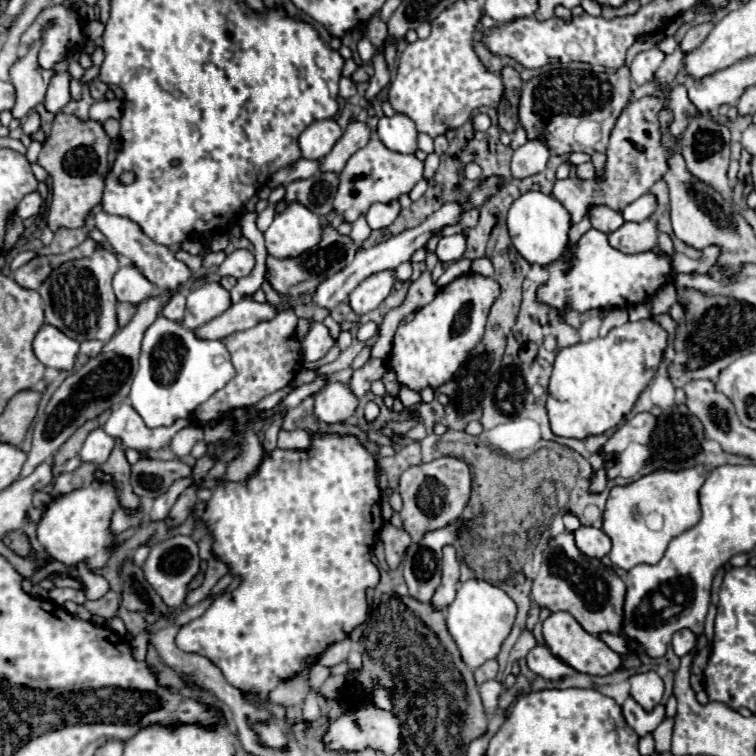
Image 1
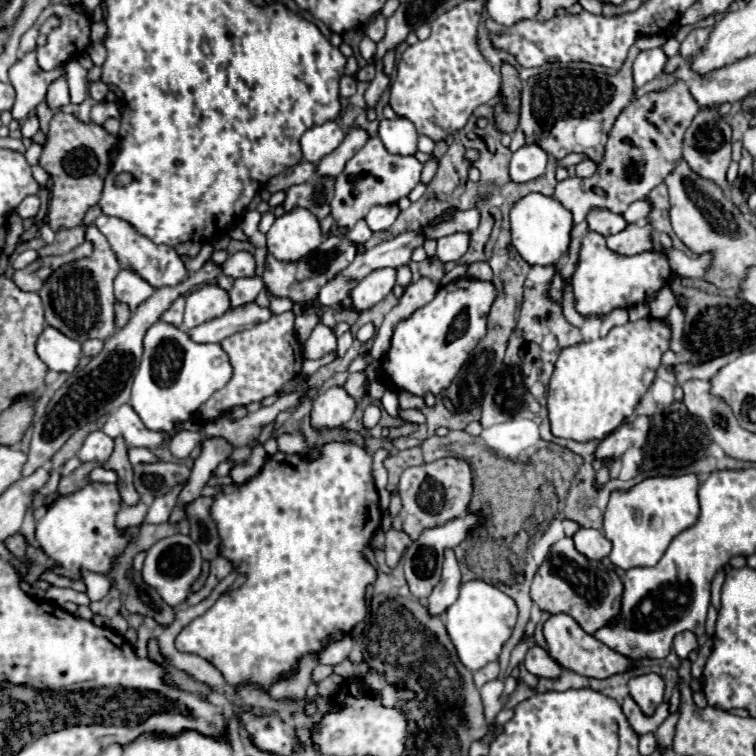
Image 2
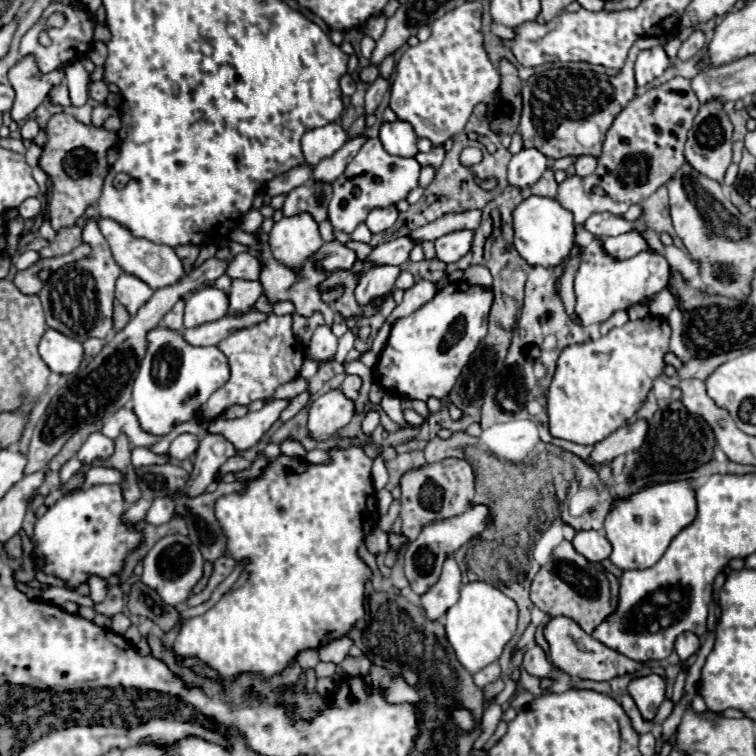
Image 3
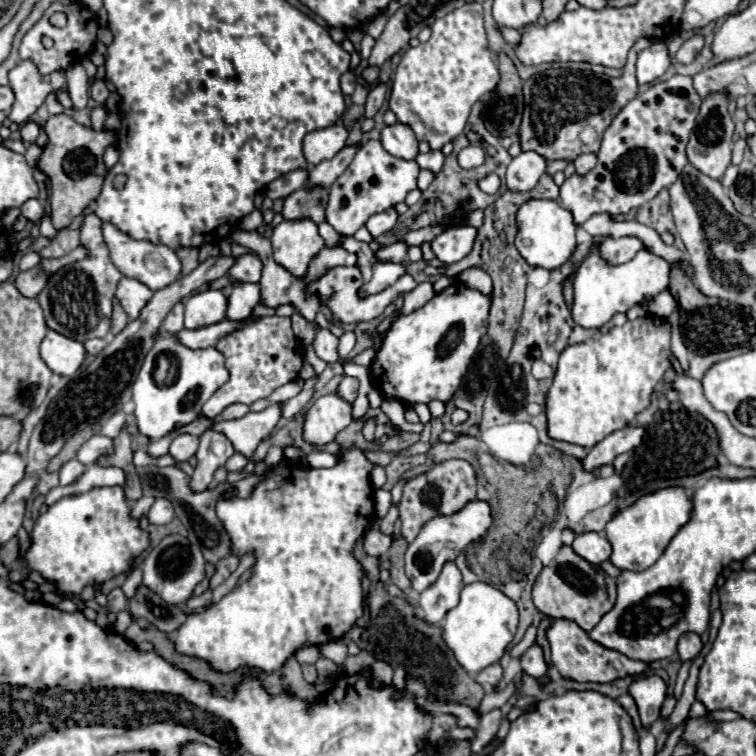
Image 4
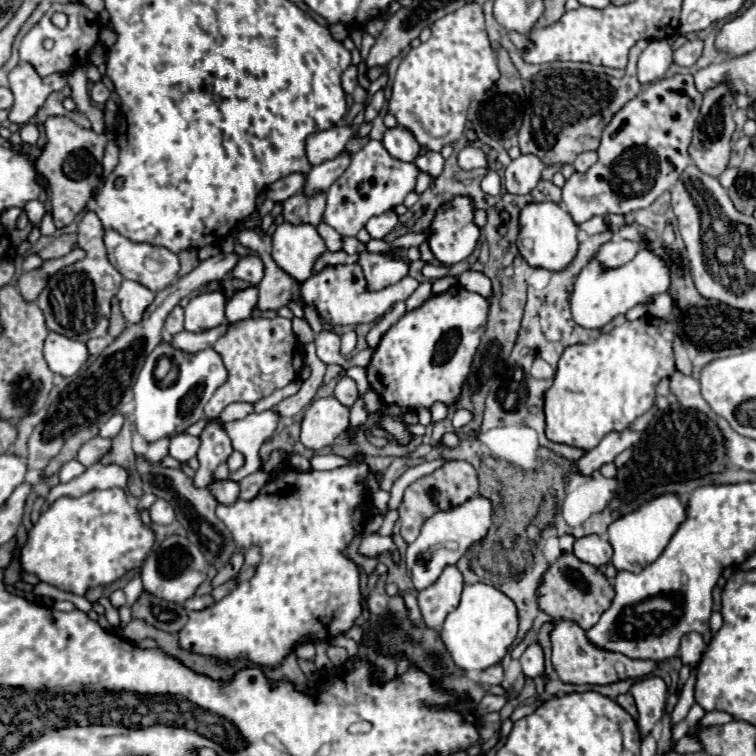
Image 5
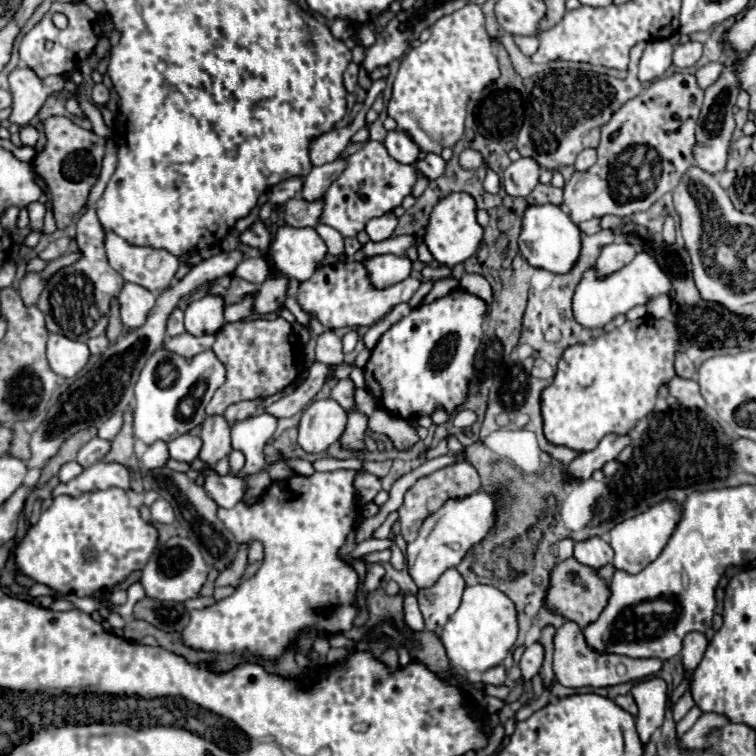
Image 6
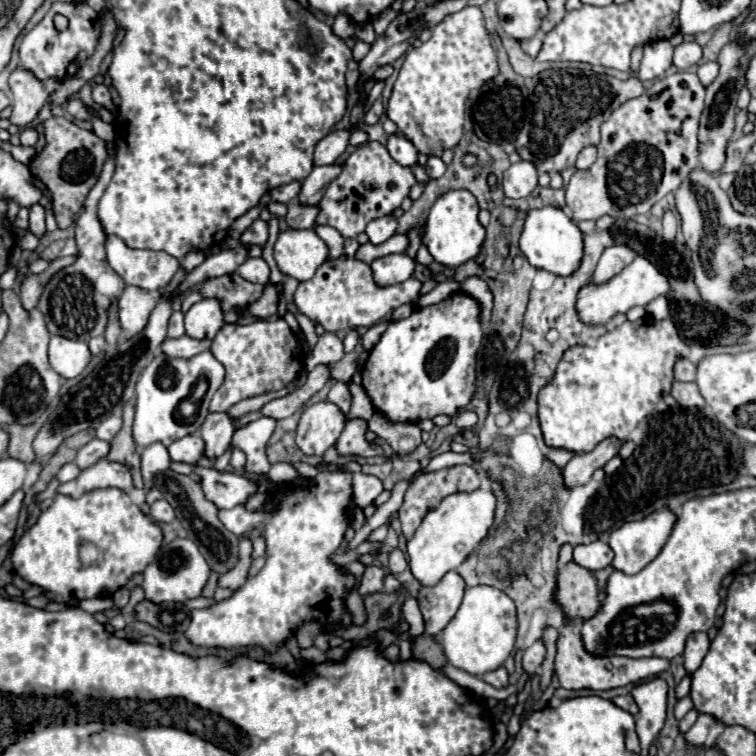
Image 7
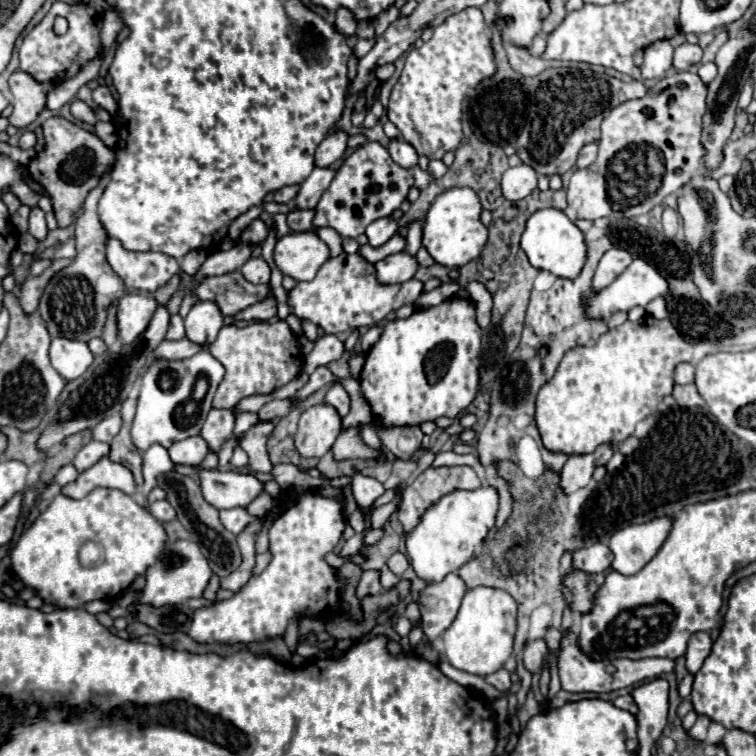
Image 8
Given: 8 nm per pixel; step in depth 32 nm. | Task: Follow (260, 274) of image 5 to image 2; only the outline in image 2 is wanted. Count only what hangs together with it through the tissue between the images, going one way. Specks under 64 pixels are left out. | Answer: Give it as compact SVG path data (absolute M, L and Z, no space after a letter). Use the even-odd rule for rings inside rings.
M236 252L222 264L222 274L230 278L250 278L256 274L256 260L250 252Z

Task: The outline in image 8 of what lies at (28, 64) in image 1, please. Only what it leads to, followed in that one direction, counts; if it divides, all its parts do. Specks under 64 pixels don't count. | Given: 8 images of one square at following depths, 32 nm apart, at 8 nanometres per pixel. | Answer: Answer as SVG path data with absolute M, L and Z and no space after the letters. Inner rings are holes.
M14 72L10 76L10 92L12 92L12 106L14 112L8 118L12 126L24 130L28 128L38 114L46 106L46 94L54 88L54 84L36 84L32 76L26 72Z

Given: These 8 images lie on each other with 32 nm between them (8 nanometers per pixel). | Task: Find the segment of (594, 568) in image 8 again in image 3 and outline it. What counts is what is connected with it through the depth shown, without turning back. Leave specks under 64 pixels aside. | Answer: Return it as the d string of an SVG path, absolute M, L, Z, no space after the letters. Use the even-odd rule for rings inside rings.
M584 530L584 532L576 532L574 542L572 542L574 550L578 554L582 554L586 560L590 562L602 562L610 556L612 546L606 540L606 536L602 536L596 530Z

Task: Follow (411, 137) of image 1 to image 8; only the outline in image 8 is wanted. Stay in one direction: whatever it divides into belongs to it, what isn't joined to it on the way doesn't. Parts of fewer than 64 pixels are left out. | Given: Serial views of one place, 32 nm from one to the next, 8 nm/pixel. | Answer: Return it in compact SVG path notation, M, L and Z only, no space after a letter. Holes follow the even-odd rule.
M392 140L390 146L388 146L388 152L390 152L392 160L394 160L398 166L406 168L406 170L414 168L416 162L418 162L416 150L414 150L408 142L404 142L404 140Z

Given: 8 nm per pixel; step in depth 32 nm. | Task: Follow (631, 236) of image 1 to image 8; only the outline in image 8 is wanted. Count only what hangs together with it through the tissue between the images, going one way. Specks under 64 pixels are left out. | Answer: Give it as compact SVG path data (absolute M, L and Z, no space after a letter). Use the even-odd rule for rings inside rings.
M622 248L608 250L602 256L602 260L600 260L598 268L596 268L596 274L592 278L592 290L598 292L598 290L610 286L624 272L624 268L628 268L630 262L632 262L632 254L630 252L626 252Z

